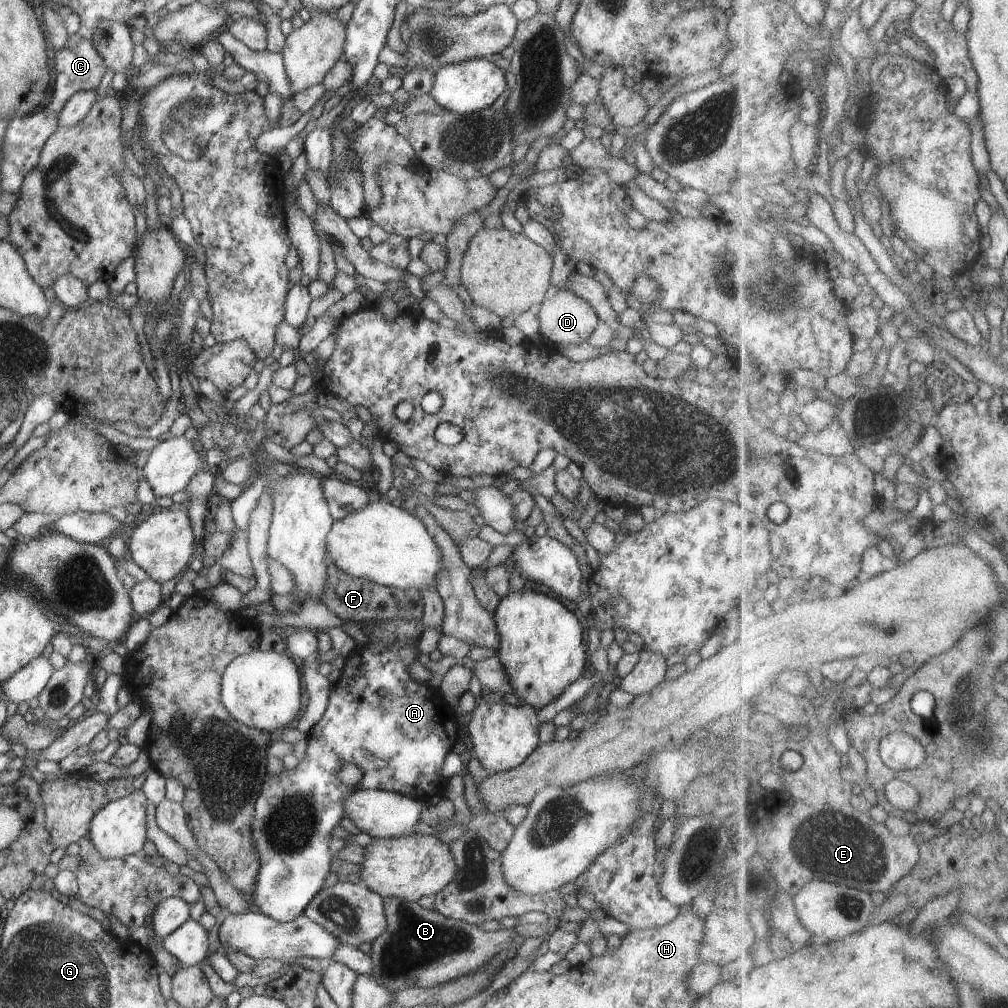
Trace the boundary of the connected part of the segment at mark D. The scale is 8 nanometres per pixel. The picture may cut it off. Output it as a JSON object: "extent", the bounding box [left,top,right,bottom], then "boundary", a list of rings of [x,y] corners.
{"extent":[535,289,598,348],"boundary":[[[570,289],[556,290],[555,293],[548,295],[535,313],[539,318],[542,338],[545,342],[550,342],[554,348],[588,342],[590,335],[598,330],[598,317],[595,310]]]}

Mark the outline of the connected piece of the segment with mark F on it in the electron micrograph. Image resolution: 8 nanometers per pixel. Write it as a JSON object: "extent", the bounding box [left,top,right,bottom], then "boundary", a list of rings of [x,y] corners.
{"extent":[323,563,424,623],"boundary":[[[330,563],[327,568],[327,585],[323,592],[323,602],[338,618],[355,623],[360,623],[364,619],[420,621],[424,614],[423,598],[418,589],[410,587],[390,590],[387,586],[353,577]]]}

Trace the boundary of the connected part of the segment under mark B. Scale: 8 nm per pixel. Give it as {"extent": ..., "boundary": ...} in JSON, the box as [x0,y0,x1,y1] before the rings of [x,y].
{"extent":[370,897,525,993],"boundary":[[[383,897],[383,905],[387,925],[386,930],[371,942],[370,975],[392,993],[412,987],[427,989],[468,975],[503,950],[517,949],[525,941],[516,926],[488,932],[476,925],[446,918],[438,911],[426,910],[417,902]]]}

